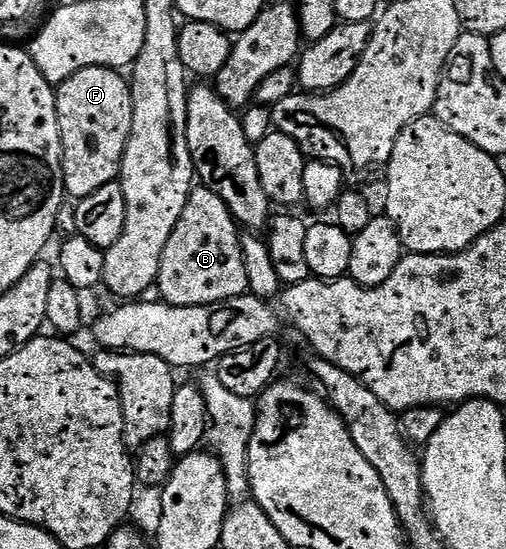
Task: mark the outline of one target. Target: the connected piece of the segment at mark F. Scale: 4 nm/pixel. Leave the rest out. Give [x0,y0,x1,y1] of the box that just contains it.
[56,66,134,200]

